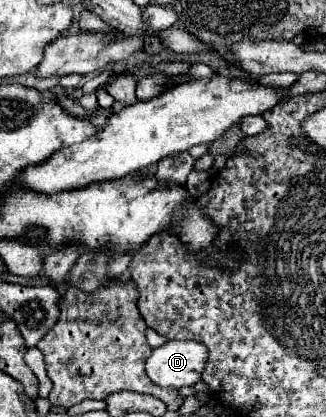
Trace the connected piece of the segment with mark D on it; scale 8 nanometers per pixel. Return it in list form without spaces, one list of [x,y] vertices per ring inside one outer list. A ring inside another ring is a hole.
[[[170,340],[152,350],[146,358],[146,372],[156,386],[194,386],[200,380],[206,356],[208,354],[200,342]]]

